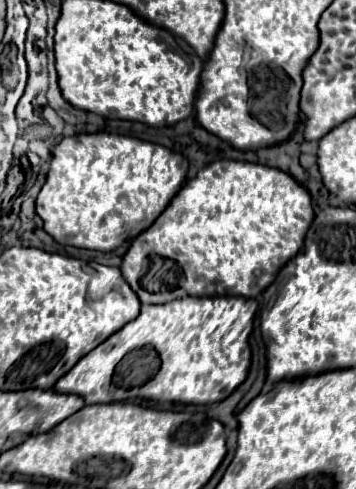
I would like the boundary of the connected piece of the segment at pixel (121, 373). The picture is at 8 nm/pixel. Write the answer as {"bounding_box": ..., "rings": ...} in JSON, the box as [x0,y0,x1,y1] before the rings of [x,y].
{"bounding_box":[54,297,258,405],"rings":[[[182,297],[164,305],[142,305],[140,315],[124,325],[118,333],[114,333],[112,337],[108,337],[102,345],[98,345],[94,351],[90,351],[84,359],[80,359],[76,363],[76,367],[72,367],[56,385],[54,389],[58,393],[72,393],[78,395],[86,401],[86,405],[96,405],[96,403],[112,403],[112,401],[126,401],[132,397],[144,397],[144,399],[158,399],[158,401],[172,401],[172,403],[216,403],[216,401],[224,401],[226,397],[232,395],[232,391],[244,383],[246,375],[248,375],[248,367],[250,367],[250,359],[252,359],[252,351],[248,345],[248,337],[252,333],[252,325],[254,325],[254,315],[258,309],[258,301],[250,299],[250,297]]]}

